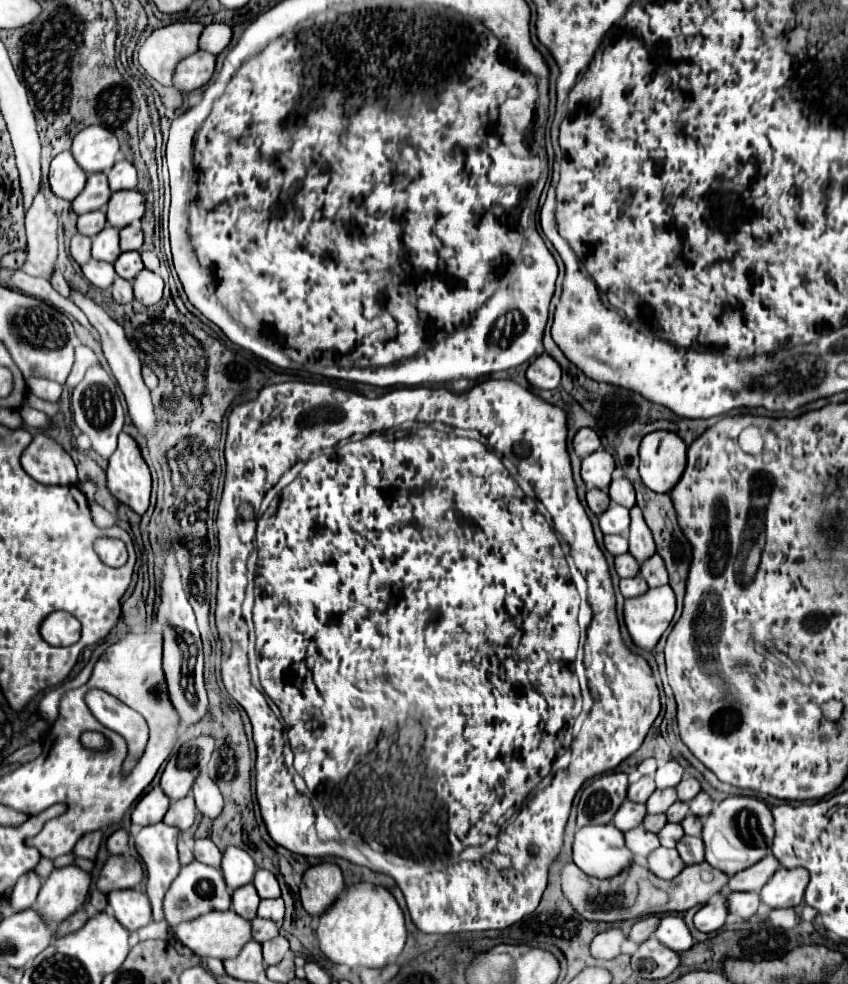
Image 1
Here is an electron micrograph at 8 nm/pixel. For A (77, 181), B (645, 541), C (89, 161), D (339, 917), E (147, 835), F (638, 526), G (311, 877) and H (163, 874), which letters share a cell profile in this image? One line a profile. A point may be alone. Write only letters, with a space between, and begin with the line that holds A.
A
B F
C
D
E H
G

